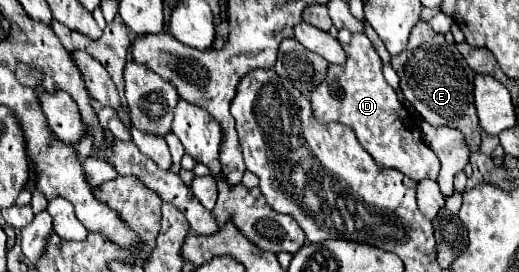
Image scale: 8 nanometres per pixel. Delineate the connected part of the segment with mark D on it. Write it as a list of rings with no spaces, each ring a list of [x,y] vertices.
[[[339,31],[339,43],[347,53],[345,65],[331,65],[327,69],[325,81],[313,89],[309,101],[313,117],[321,123],[343,123],[351,127],[373,161],[383,169],[397,169],[413,181],[425,177],[435,179],[439,173],[437,155],[425,145],[419,125],[413,121],[409,111],[399,103],[397,93],[387,85],[381,73],[381,59],[373,49],[371,41],[363,33]]]

